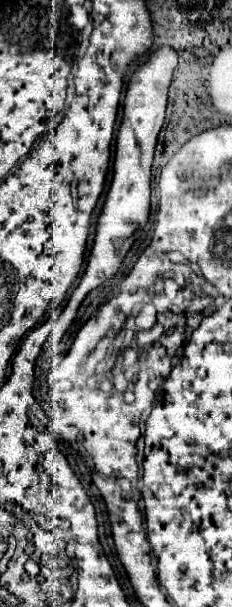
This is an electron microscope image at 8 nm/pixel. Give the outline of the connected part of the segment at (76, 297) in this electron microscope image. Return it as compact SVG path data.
M163 46L143 66L139 66L137 72L131 76L129 90L125 94L125 102L123 102L123 120L121 120L121 128L119 128L117 140L115 140L113 182L107 192L101 214L97 218L95 240L93 240L93 246L89 252L87 268L85 268L77 288L69 296L67 304L71 304L71 308L79 308L83 298L91 290L95 290L105 280L109 280L117 274L125 254L129 252L133 242L139 238L141 230L145 228L145 224L149 220L153 154L155 154L159 130L163 126L167 90L169 90L175 68L177 68L177 54L169 46Z

